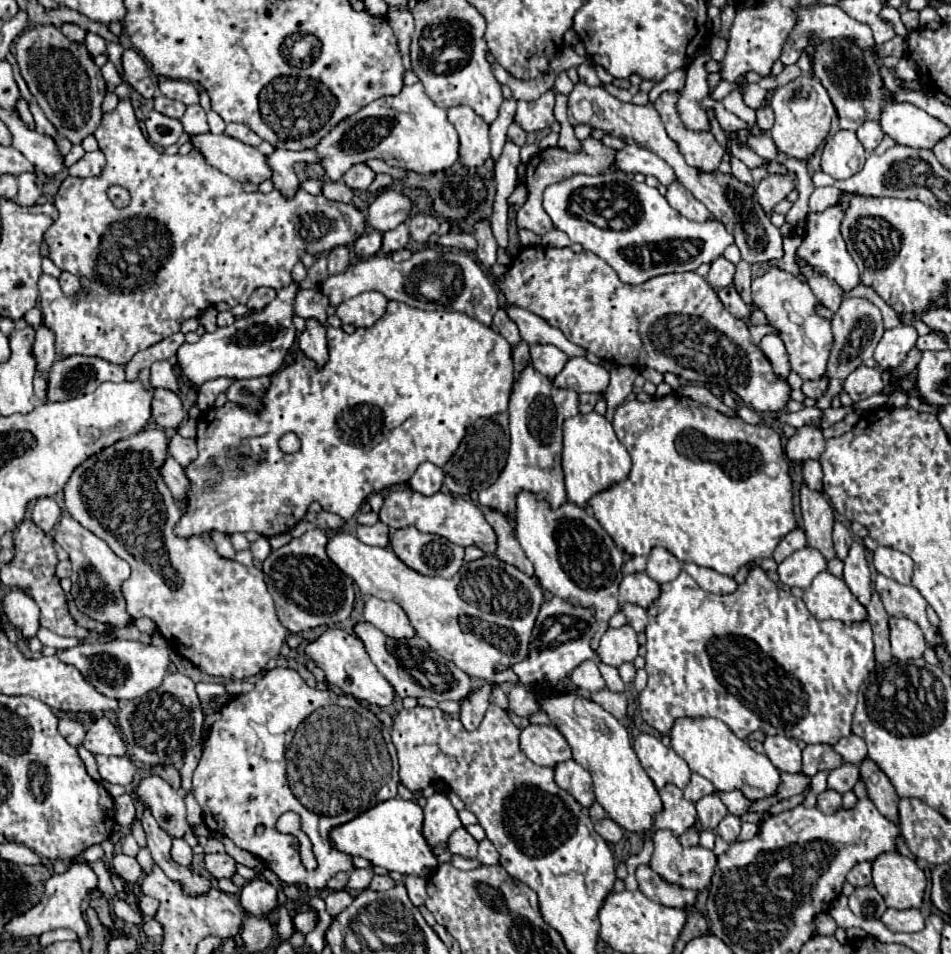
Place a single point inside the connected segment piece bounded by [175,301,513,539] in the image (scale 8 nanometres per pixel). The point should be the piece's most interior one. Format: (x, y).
(443, 369)

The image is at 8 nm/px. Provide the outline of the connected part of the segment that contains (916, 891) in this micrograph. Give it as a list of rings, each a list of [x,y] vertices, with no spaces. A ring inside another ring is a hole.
[[[897,851],[881,853],[871,863],[871,877],[887,907],[921,907],[927,881],[913,859]]]

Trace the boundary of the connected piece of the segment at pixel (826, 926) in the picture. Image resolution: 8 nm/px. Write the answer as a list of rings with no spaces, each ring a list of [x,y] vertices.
[[[821,913],[815,919],[815,931],[817,933],[821,933],[821,935],[833,935],[835,929],[837,929],[837,923],[835,923],[835,919],[829,913]]]

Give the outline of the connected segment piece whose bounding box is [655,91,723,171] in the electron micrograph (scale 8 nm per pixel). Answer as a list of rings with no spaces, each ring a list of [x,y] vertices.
[[[663,91],[655,101],[667,133],[675,139],[693,167],[703,167],[703,171],[715,171],[723,159],[723,147],[717,143],[711,131],[691,131],[685,127],[677,113],[677,101],[681,91]]]

